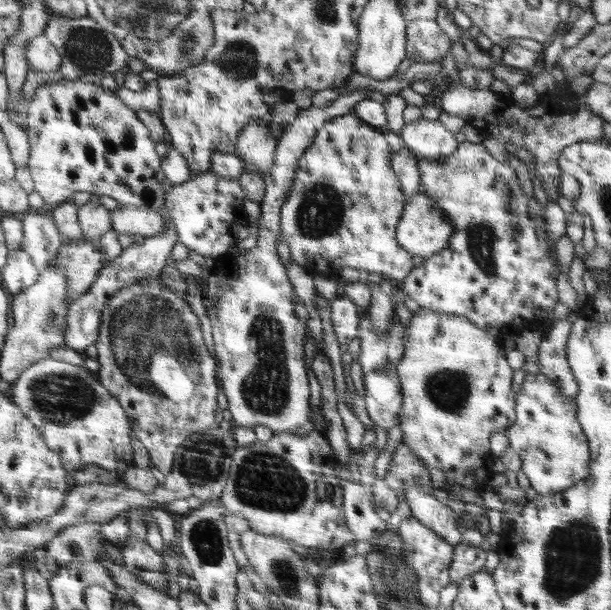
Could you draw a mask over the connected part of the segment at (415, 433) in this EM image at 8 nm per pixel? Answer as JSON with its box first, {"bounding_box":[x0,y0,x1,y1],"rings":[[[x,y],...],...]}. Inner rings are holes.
{"bounding_box":[397,308,516,493],"rings":[[[421,308],[405,329],[404,341],[404,353],[397,365],[403,395],[399,424],[403,442],[411,447],[411,454],[417,460],[425,463],[435,490],[450,493],[456,483],[482,493],[491,487],[495,474],[489,438],[495,432],[505,431],[516,420],[516,392],[511,387],[514,370],[507,362],[499,338],[483,332],[464,316]]]}

